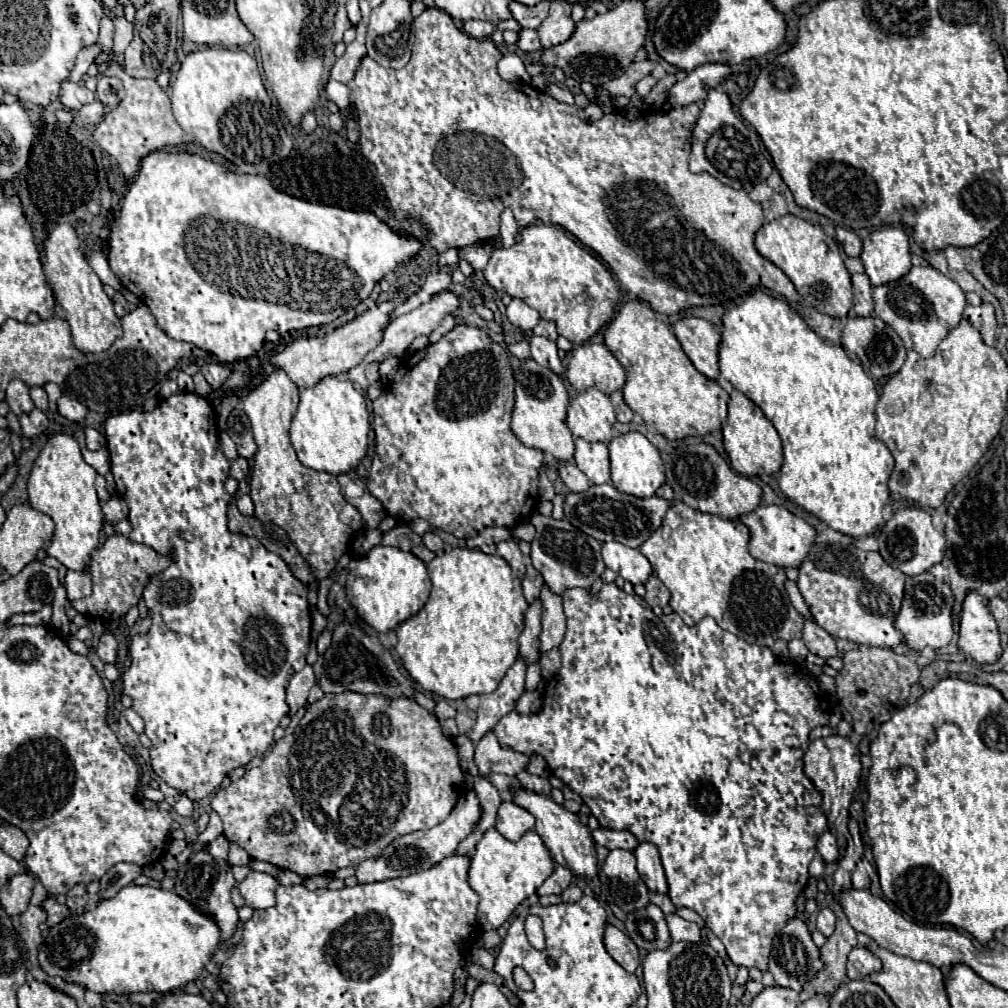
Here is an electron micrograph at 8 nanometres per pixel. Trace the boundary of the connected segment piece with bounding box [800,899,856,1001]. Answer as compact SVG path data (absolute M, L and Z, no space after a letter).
M834 899L832 911L838 919L836 931L828 937L828 943L820 949L826 969L820 971L814 981L804 985L804 991L800 993L800 1001L806 1001L814 993L832 995L838 989L838 985L846 981L846 955L850 953L850 949L856 947L856 931L848 923L838 899Z

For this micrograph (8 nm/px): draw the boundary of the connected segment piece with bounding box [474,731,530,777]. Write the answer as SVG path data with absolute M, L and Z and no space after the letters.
M488 731L474 749L474 763L478 767L480 777L488 777L490 773L506 773L516 777L520 771L526 769L528 761L530 759L522 753L502 749L492 731Z

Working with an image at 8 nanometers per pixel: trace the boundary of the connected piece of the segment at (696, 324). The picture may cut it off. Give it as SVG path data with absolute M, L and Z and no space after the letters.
M700 317L678 319L672 323L672 331L692 365L708 379L718 379L720 331L710 321Z

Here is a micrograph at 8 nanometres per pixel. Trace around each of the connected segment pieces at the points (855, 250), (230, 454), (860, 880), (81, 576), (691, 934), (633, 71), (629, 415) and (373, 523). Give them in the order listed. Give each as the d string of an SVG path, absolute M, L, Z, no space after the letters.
M836 229L836 239L838 239L838 243L842 245L842 249L844 249L844 253L848 255L848 257L860 257L860 251L862 251L862 241L860 241L860 237L854 233L854 231L850 231L850 229Z
M220 433L220 445L222 445L222 451L224 451L224 455L226 455L226 459L228 459L228 461L238 459L236 445L232 443L232 439L230 439L226 433Z
M862 859L862 861L858 863L856 871L852 873L852 887L854 887L854 889L868 889L868 887L872 885L872 879L870 879L870 875L868 875L868 867L870 867L870 863L868 863L866 859Z
M68 571L66 579L64 579L64 585L66 585L70 601L82 599L84 595L88 595L92 591L90 571Z
M672 913L666 917L670 933L672 933L672 941L690 941L690 943L700 943L702 935L700 935L700 927L696 923L690 923L686 919L682 919L680 915Z
M644 57L642 61L634 61L620 77L608 81L606 85L602 85L612 97L618 97L618 95L626 95L626 97L632 97L636 93L636 83L650 75L652 69L656 67L656 61L650 59L650 57Z
M622 391L612 393L610 399L612 399L614 407L616 407L616 417L618 417L618 421L620 421L620 423L630 423L634 417L634 412L626 405L626 401L624 401L624 397L622 397Z
M364 489L364 495L362 497L354 497L354 499L346 497L346 501L352 503L360 511L360 515L364 519L364 525L368 529L376 529L380 525L380 521L386 517L384 505L374 495L370 495L368 489Z

